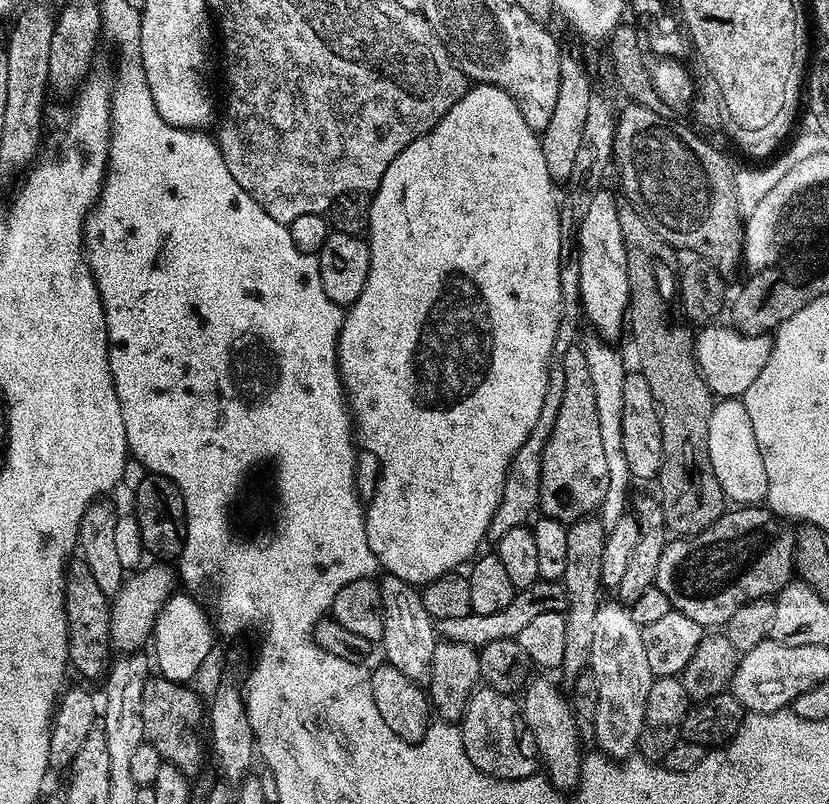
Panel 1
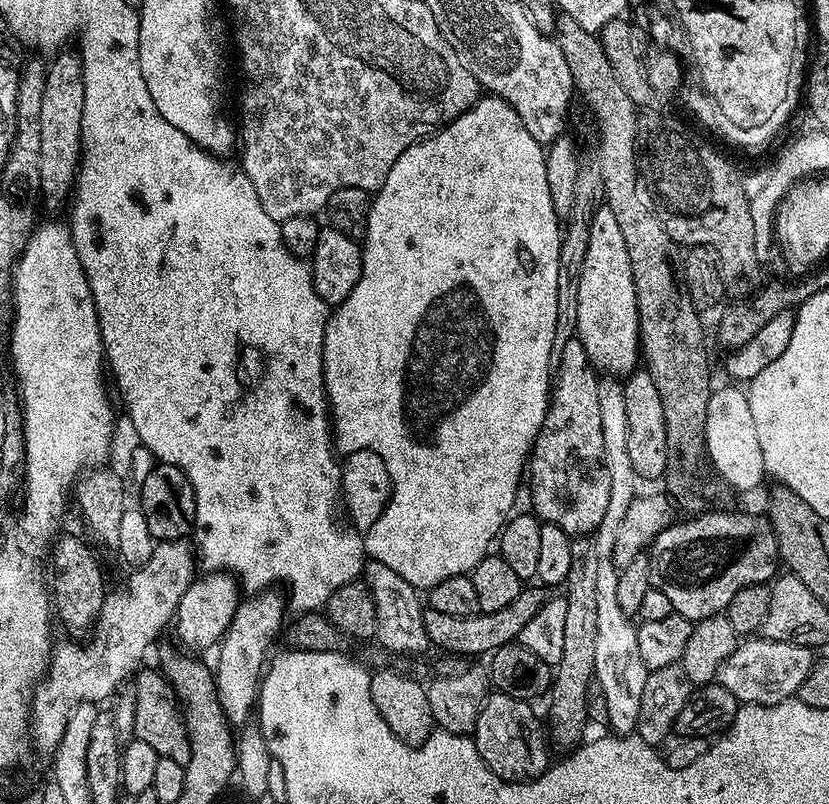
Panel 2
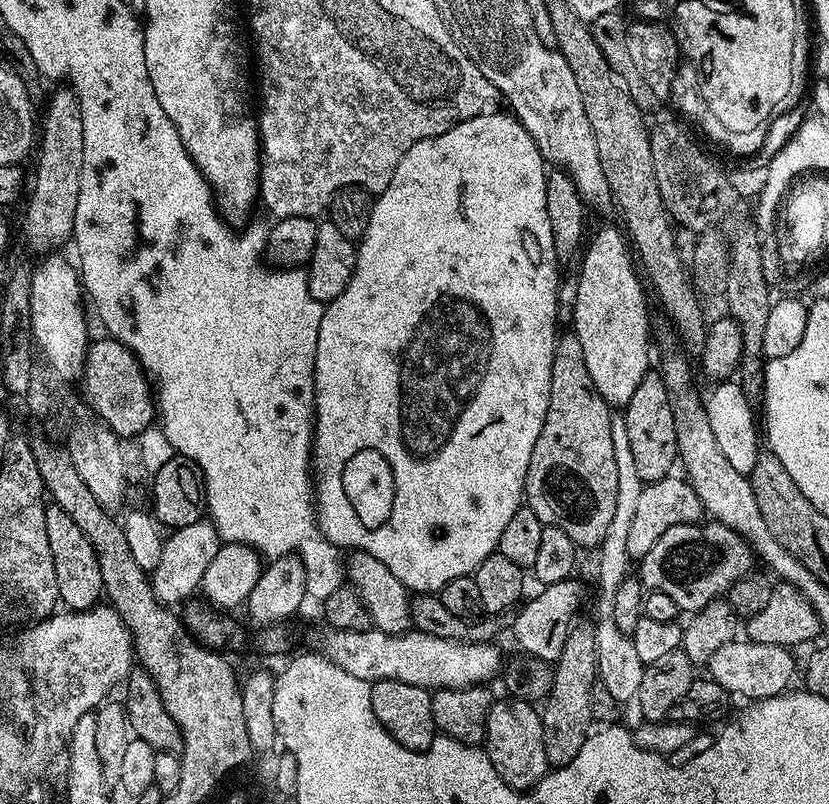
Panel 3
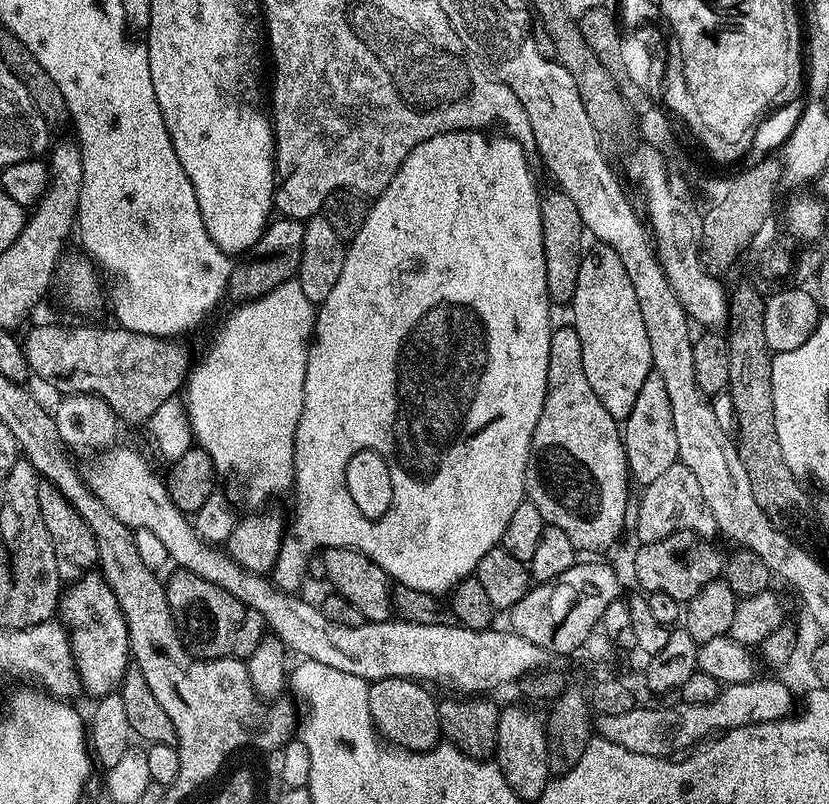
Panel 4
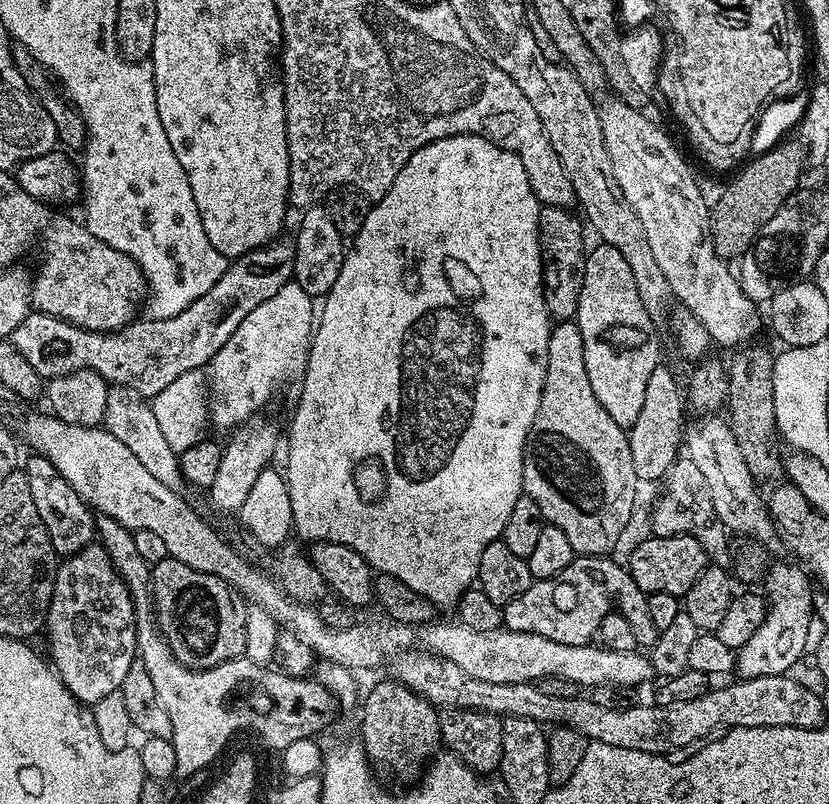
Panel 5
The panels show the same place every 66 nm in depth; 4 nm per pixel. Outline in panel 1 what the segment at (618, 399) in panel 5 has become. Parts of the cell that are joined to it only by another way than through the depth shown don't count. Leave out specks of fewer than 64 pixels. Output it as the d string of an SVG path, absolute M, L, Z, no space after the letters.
M604 186L597 187L589 195L586 214L582 214L580 219L578 246L578 282L583 319L587 323L589 320L596 327L593 329L600 339L616 342L620 336L620 327L626 324L630 278L626 274L626 246L622 242L620 208L616 204L615 194L607 192Z

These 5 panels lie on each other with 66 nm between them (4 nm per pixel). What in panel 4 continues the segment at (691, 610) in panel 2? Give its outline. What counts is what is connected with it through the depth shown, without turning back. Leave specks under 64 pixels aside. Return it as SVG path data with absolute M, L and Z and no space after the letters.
M672 532L653 544L640 544L632 560L632 572L645 593L661 592L681 602L690 601L710 581L721 579L726 556L712 543L711 539L693 532Z

